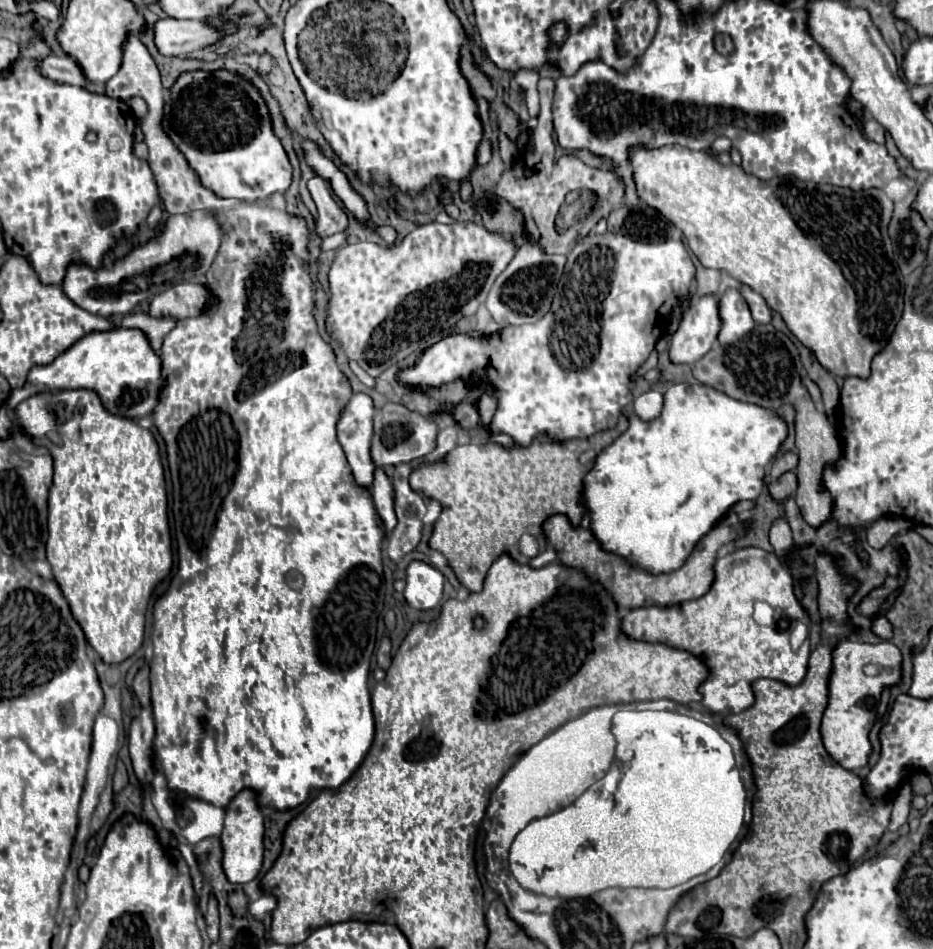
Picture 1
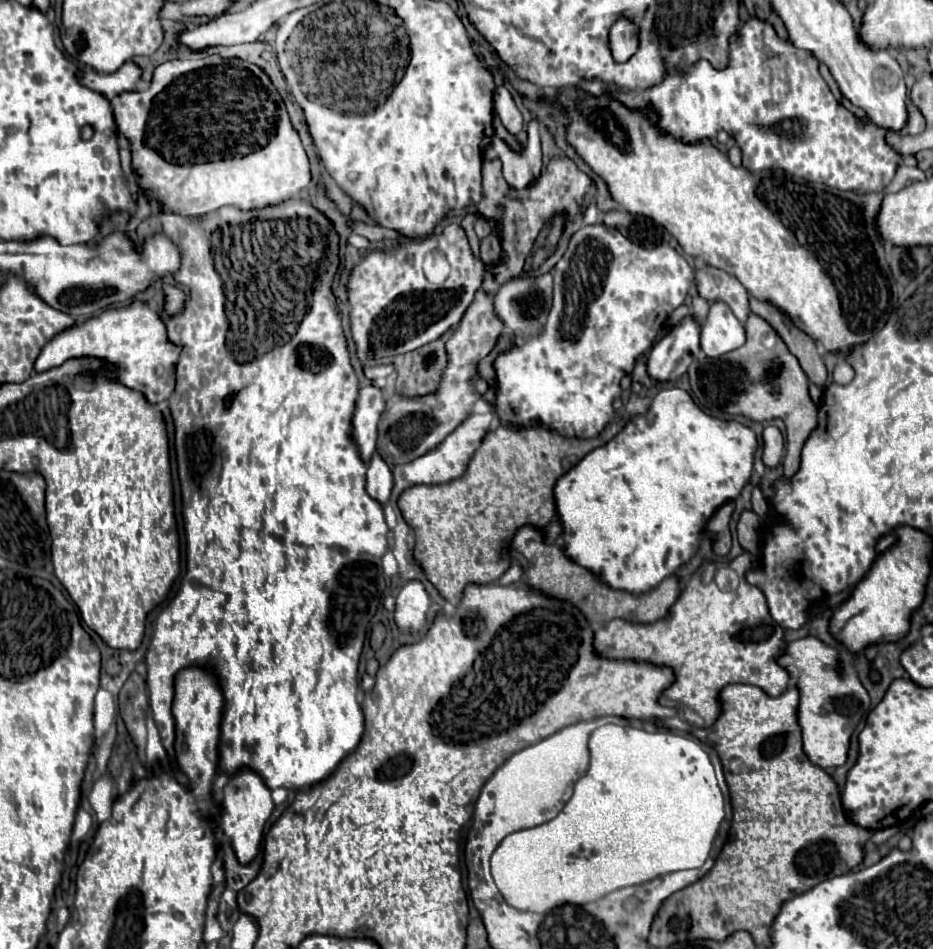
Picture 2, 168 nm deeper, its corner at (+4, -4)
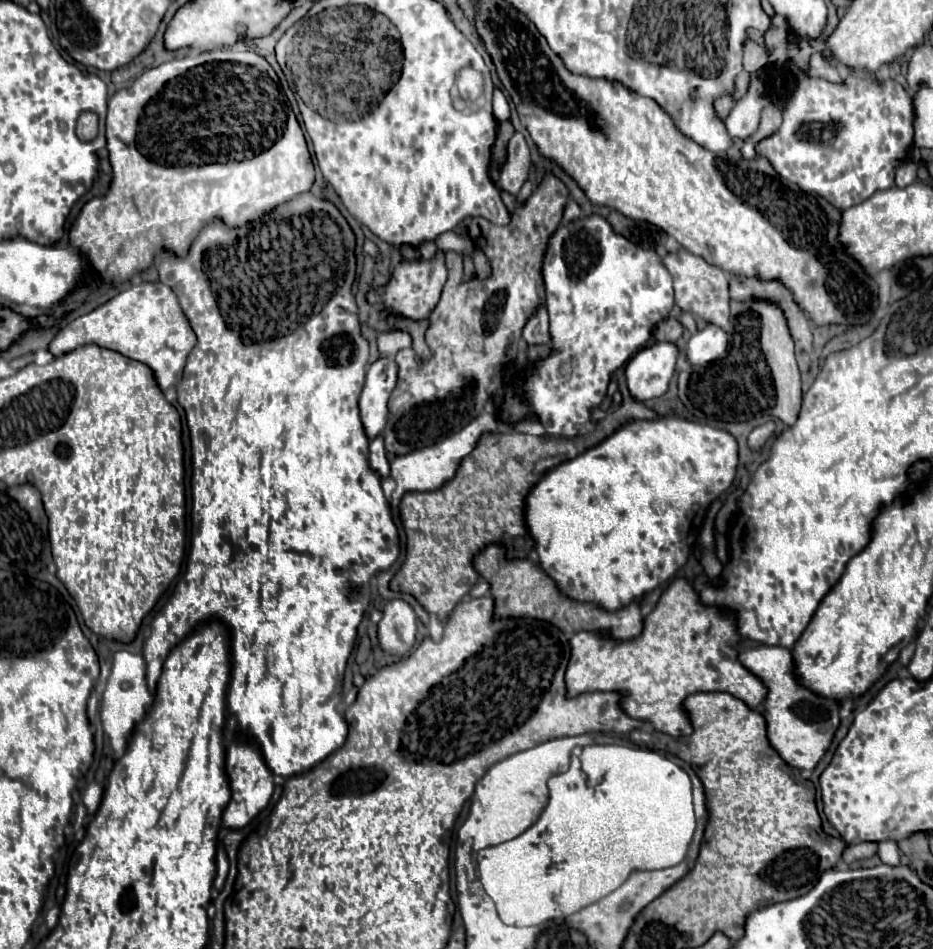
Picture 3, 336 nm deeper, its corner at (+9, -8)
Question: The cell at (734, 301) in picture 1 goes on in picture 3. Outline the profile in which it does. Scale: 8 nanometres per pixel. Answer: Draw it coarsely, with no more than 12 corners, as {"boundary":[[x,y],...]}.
{"boundary":[[707,324],[689,338],[685,356],[693,366],[721,358],[727,334]]}

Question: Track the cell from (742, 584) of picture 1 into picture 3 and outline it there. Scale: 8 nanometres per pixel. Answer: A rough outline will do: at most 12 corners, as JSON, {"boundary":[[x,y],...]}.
{"boundary":[[673,580],[643,632],[571,636],[567,698],[617,692],[629,718],[691,734],[695,692],[751,710],[733,616]]}

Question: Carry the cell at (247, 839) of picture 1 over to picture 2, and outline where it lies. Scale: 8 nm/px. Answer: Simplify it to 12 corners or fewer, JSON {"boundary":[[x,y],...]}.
{"boundary":[[252,770],[230,776],[218,824],[234,856],[258,856],[274,802]]}

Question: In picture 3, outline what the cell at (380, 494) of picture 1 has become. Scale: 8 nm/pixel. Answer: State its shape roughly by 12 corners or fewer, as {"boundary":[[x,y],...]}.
{"boundary":[[383,436],[371,440],[371,468],[389,476],[389,460]]}

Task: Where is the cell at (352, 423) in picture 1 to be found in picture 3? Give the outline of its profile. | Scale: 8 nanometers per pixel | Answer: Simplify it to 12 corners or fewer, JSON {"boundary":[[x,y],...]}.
{"boundary":[[395,358],[367,368],[359,398],[369,438],[387,424],[387,402],[397,384]]}

